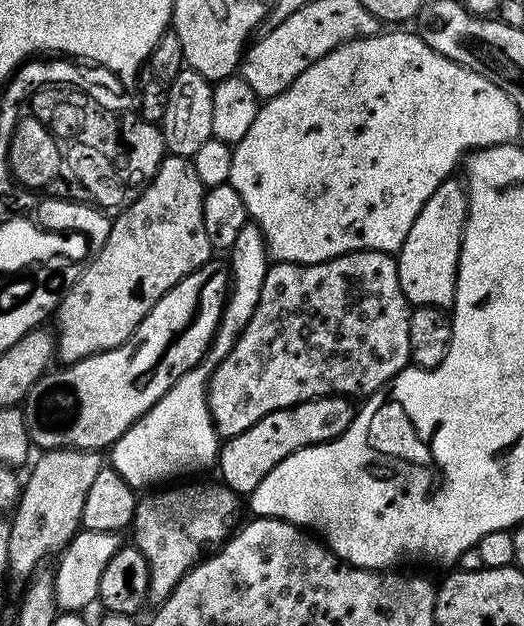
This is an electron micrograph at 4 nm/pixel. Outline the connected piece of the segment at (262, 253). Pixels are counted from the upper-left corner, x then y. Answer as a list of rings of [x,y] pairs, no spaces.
[[[255,223],[244,225],[242,231],[238,231],[238,239],[234,239],[230,256],[228,300],[224,303],[212,342],[208,344],[208,354],[199,365],[186,371],[186,375],[182,375],[178,383],[174,383],[174,387],[170,387],[170,391],[166,391],[166,395],[162,395],[162,399],[150,407],[150,411],[143,413],[110,446],[111,468],[116,469],[118,475],[122,475],[122,479],[126,479],[126,483],[137,491],[147,490],[169,479],[183,478],[180,477],[183,473],[199,474],[196,473],[199,469],[217,464],[218,434],[208,410],[208,381],[216,367],[224,362],[226,355],[230,355],[234,343],[238,343],[242,331],[246,331],[246,323],[250,323],[254,307],[258,307],[258,295],[262,295],[262,283],[270,268],[268,245],[264,242],[263,231]]]

